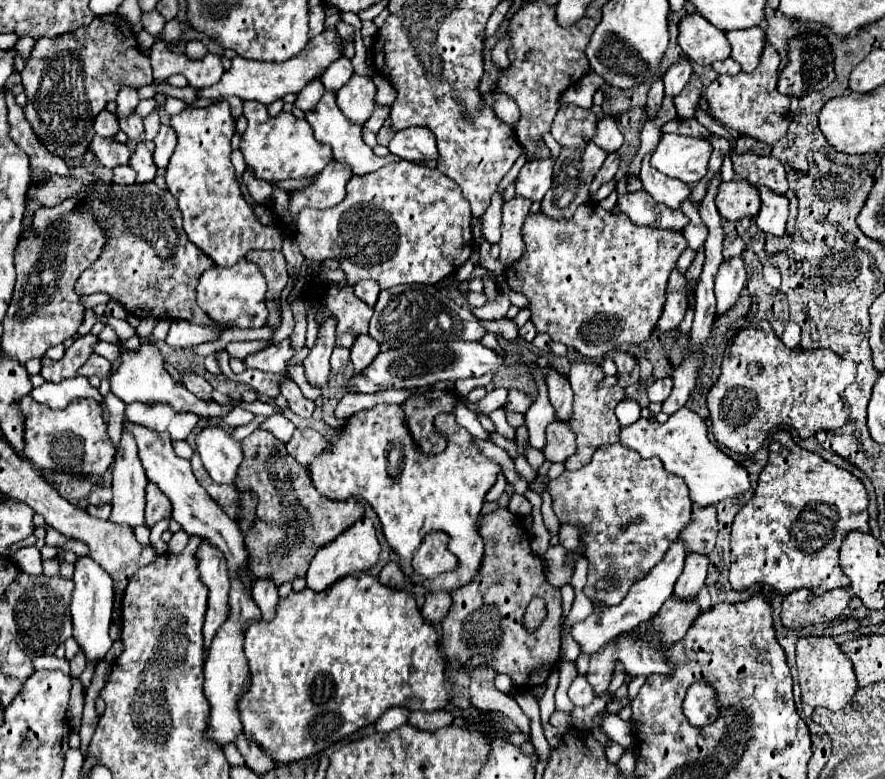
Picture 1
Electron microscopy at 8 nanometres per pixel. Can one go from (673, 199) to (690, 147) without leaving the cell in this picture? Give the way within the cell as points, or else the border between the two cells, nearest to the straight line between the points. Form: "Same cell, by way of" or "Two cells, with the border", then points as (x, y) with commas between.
Two cells, with the border (651, 155), (650, 164), (658, 172), (670, 178), (677, 178), (684, 182), (684, 184), (692, 186)

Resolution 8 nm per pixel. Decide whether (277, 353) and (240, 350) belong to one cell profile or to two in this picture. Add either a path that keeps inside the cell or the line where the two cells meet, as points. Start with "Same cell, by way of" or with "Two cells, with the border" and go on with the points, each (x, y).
Two cells, with the border (245, 361), (245, 359), (250, 354), (265, 350), (272, 344)

